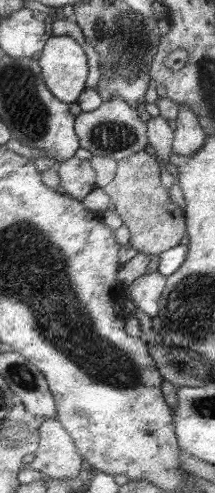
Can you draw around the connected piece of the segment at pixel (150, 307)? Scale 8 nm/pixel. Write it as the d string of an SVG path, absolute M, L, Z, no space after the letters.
M158 272L143 273L130 287L125 287L125 296L133 297L133 305L153 318L158 313L160 294L167 277Z

